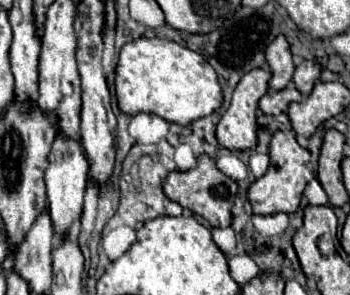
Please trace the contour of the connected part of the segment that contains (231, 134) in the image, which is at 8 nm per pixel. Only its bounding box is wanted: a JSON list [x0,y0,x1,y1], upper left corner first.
[216,68,271,150]

